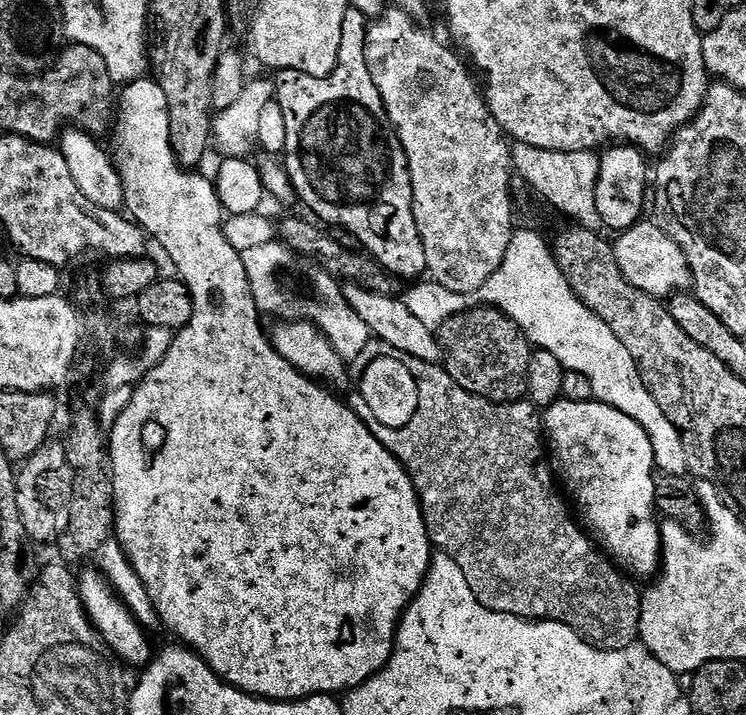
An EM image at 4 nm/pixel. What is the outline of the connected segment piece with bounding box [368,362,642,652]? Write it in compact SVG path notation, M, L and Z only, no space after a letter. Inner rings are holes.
M424 362L424 372L414 378L418 378L416 413L413 416L411 413L398 428L385 423L368 428L408 471L420 498L420 509L424 511L428 537L439 551L462 566L474 598L491 612L520 616L524 620L562 622L605 652L617 652L637 643L641 589L631 584L633 581L574 519L554 479L553 469L546 463L541 409L528 398L512 404L496 404L470 394L440 364Z

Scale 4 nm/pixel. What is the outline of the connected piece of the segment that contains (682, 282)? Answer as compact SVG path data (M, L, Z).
M641 222L619 233L615 239L618 266L625 278L638 290L657 298L668 298L692 288L692 271L686 262L686 254L659 223Z

